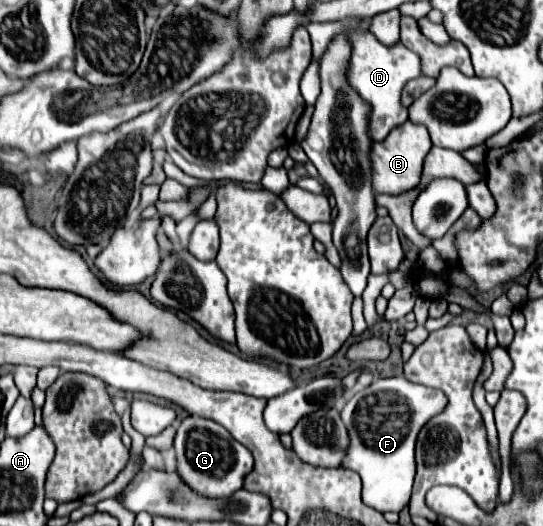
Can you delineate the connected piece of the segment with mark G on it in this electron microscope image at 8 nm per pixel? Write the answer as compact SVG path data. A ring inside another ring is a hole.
M186 416L180 422L174 438L174 448L182 482L206 498L228 498L242 488L244 476L252 472L254 466L252 452L246 446L238 444L238 440L234 440L232 434L218 422L200 416Z

